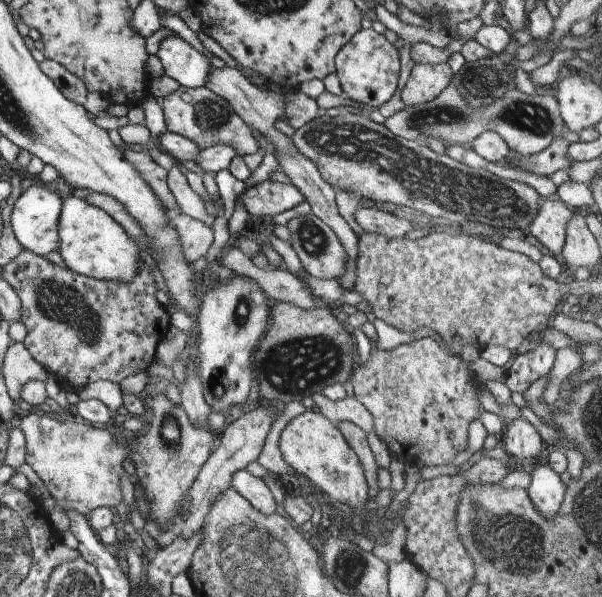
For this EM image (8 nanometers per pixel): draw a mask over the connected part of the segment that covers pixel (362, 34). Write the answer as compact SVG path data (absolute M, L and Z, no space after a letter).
M360 28L360 31L356 31L334 57L334 74L342 93L352 101L366 104L372 109L378 108L392 97L396 91L399 70L398 50L384 35L378 34L372 28Z

